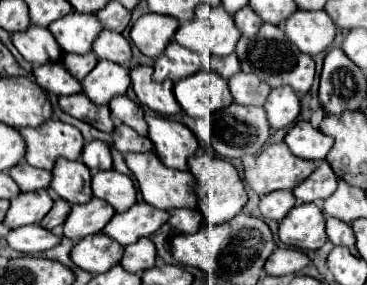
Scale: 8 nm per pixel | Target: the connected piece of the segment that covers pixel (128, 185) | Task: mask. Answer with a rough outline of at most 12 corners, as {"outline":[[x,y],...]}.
{"outline":[[114,169],[92,177],[94,197],[116,213],[136,203],[132,179]]}

